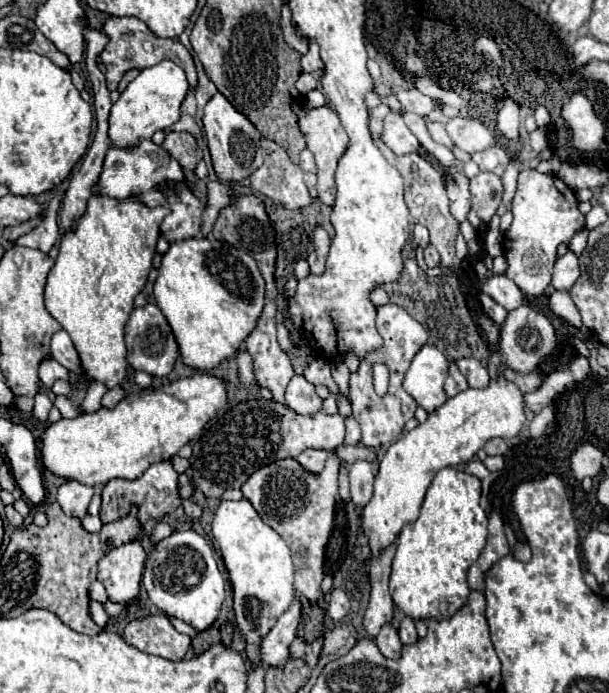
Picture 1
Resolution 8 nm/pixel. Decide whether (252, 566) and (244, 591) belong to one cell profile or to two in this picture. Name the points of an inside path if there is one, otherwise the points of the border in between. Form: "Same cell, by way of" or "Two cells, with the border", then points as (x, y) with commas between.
Same cell, by way of (250, 580)

